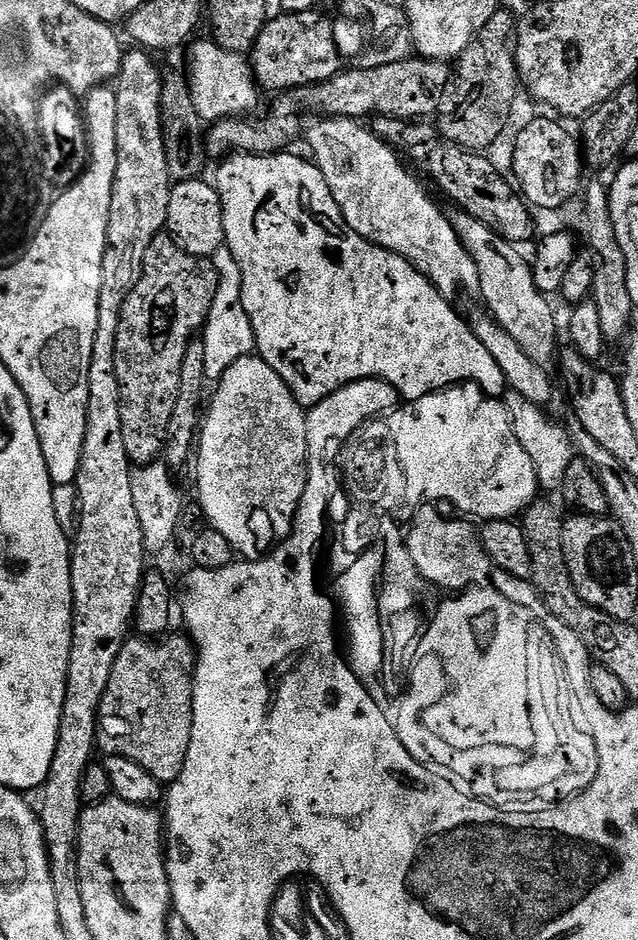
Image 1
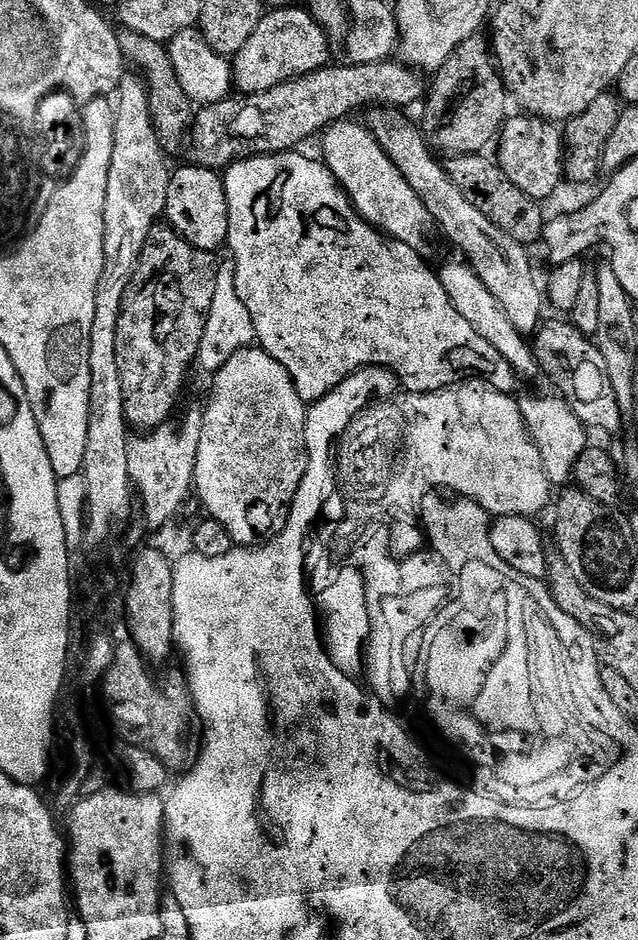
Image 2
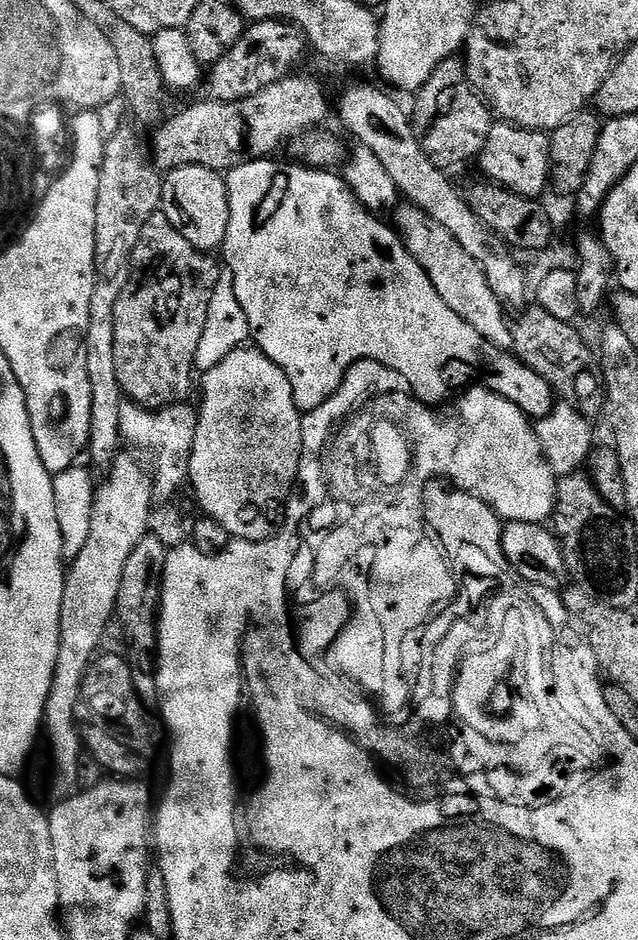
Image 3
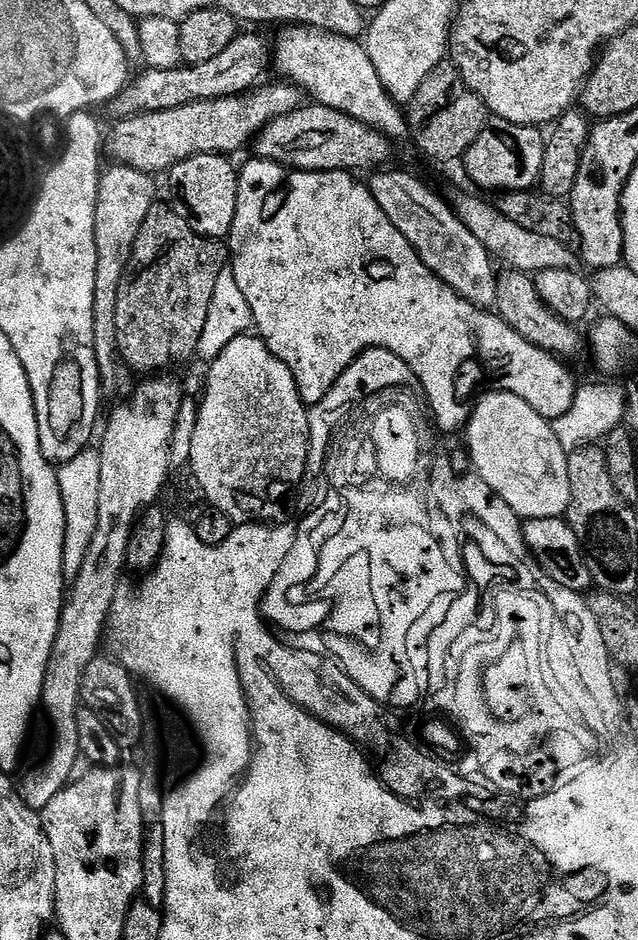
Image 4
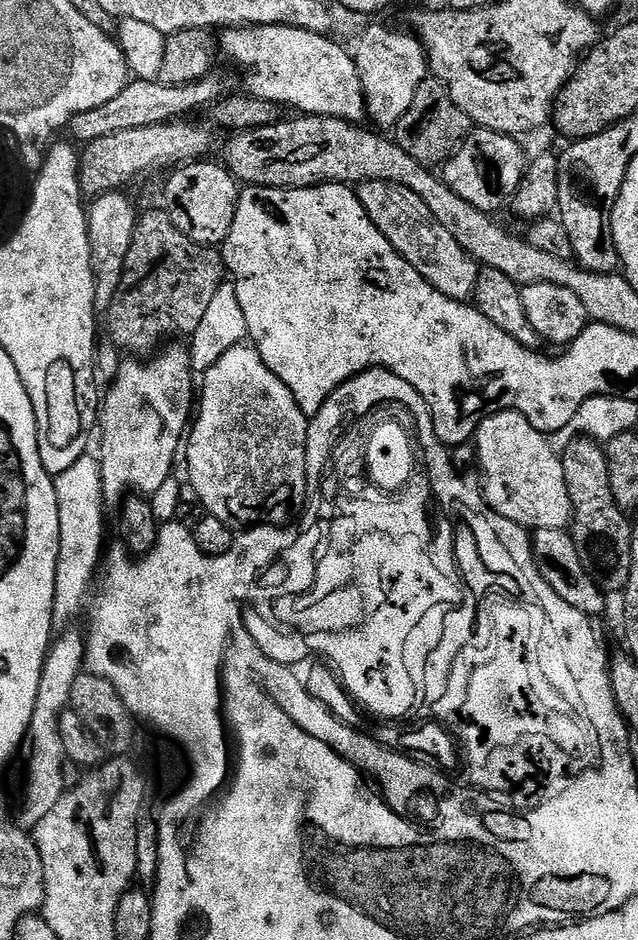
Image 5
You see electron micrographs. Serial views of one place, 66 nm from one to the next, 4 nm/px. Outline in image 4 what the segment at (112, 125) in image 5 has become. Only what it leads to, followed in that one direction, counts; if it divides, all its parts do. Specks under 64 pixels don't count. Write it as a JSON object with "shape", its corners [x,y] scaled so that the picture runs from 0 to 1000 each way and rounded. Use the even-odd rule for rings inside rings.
{"shape":[[[371,37],[370,41],[329,66],[284,71],[279,76],[232,74],[227,81],[205,86],[188,99],[179,114],[188,123],[230,124],[234,120],[273,117],[293,111],[381,103],[409,88],[414,70],[422,69],[423,47],[408,38]],[[420,51],[420,53],[418,53]],[[420,55],[420,60],[418,60]],[[213,85],[213,86],[212,86]],[[403,88],[403,89],[401,89]],[[401,89],[401,90],[400,90]]]}

